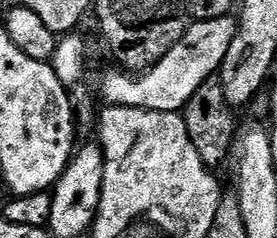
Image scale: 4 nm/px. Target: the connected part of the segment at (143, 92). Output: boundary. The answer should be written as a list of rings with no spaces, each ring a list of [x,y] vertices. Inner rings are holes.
[[[232,16],[192,22],[182,40],[178,40],[178,44],[174,44],[174,48],[170,48],[170,52],[148,70],[135,76],[120,68],[110,71],[100,86],[104,93],[103,101],[110,106],[137,106],[158,112],[183,111],[190,96],[194,96],[200,85],[219,71],[222,60],[226,60],[226,52],[230,52],[230,44],[234,44],[236,23],[237,19]]]

